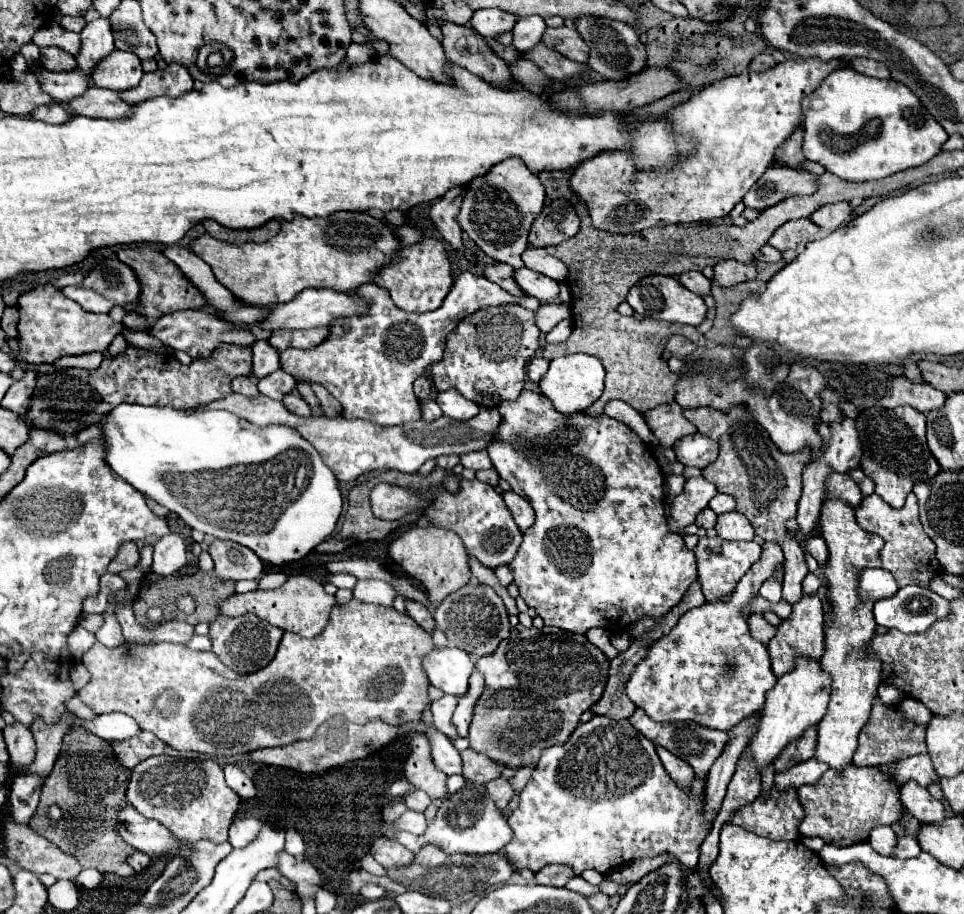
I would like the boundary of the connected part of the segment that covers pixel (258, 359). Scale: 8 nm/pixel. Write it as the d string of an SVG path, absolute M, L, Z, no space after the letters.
M257 340L251 346L251 350L253 350L253 376L255 378L265 378L271 372L281 368L281 364L279 364L279 350L271 348L269 342Z

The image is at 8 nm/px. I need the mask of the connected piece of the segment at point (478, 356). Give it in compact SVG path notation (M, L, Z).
M521 306L485 308L467 316L447 336L443 360L431 366L435 390L455 388L467 400L485 408L495 408L503 400L515 400L525 384L525 366L539 348L539 334L535 312Z

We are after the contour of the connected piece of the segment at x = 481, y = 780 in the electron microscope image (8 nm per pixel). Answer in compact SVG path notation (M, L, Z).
M475 750L461 752L461 758L463 758L463 778L473 784L479 784L479 786L499 778L501 772L505 770L503 764L495 764L495 760L491 760L489 756L483 756Z

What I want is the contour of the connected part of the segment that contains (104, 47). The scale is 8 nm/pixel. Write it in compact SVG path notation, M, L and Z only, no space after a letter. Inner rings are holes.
M99 18L89 22L83 32L81 32L81 50L77 54L77 68L91 78L93 68L109 56L115 50L113 46L113 34L111 34L111 24L107 18Z

